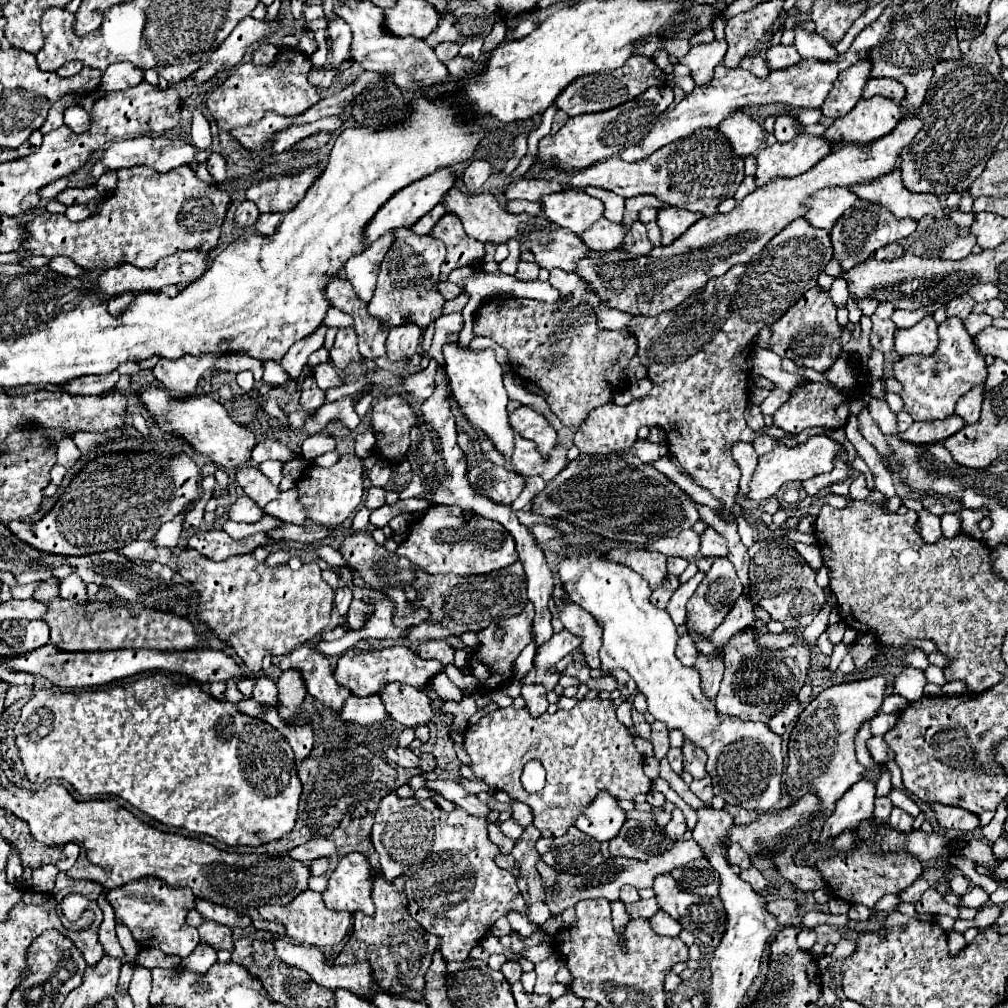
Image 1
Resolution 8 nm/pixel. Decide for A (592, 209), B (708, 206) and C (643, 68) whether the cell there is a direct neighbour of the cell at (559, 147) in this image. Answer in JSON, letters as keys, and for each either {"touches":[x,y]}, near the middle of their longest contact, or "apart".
{"A":"apart","B":{"touches":[589,165]},"C":{"touches":[620,104]}}

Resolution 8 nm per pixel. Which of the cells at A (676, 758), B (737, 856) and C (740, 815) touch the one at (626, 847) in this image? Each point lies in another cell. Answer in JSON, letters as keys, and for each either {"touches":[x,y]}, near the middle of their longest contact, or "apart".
{"A":"apart","B":"apart","C":"apart"}

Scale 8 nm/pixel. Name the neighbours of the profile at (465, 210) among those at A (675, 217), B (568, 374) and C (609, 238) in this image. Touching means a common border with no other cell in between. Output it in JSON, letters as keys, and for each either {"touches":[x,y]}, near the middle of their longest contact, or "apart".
{"A":"apart","B":{"touches":[562,269]},"C":{"touches":[584,242]}}

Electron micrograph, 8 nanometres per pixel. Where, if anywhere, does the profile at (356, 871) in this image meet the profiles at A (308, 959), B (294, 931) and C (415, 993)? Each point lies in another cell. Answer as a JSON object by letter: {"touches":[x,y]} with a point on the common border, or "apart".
{"A":"apart","B":{"touches":[332,909]},"C":{"touches":[371,898]}}

